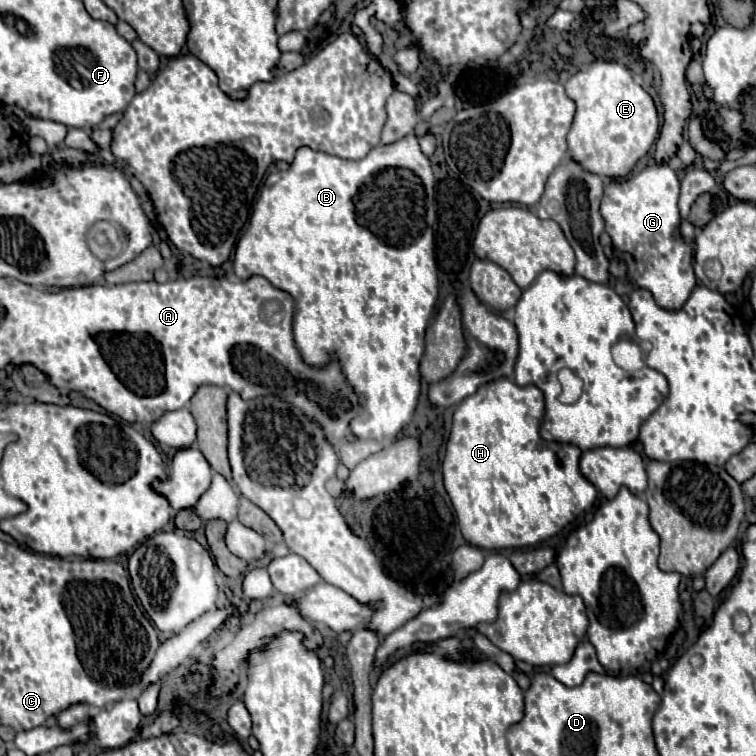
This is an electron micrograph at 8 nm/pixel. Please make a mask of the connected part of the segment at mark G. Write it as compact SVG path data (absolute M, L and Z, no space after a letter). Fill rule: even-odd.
M655 164L627 180L613 180L605 186L605 196L601 200L601 214L605 218L605 232L613 238L617 254L627 262L627 276L637 288L649 290L659 306L681 306L689 298L689 290L695 286L693 274L693 246L685 242L679 234L679 178L667 164Z

